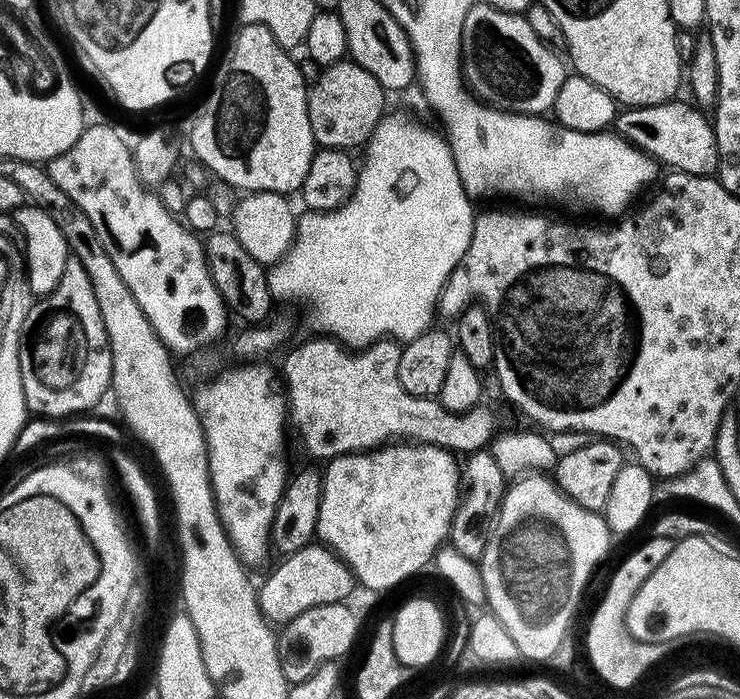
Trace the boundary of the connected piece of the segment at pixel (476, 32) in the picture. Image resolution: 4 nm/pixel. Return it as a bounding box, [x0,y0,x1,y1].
[460,2,566,114]

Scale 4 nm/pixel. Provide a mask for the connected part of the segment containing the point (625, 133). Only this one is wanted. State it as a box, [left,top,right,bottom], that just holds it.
[614,98,719,176]

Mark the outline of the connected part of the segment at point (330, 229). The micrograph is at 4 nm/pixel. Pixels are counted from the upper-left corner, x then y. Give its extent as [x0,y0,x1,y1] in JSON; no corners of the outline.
[266,114,474,350]

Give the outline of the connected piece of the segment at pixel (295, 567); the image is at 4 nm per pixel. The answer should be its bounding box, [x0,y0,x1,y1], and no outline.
[258,542,354,626]

